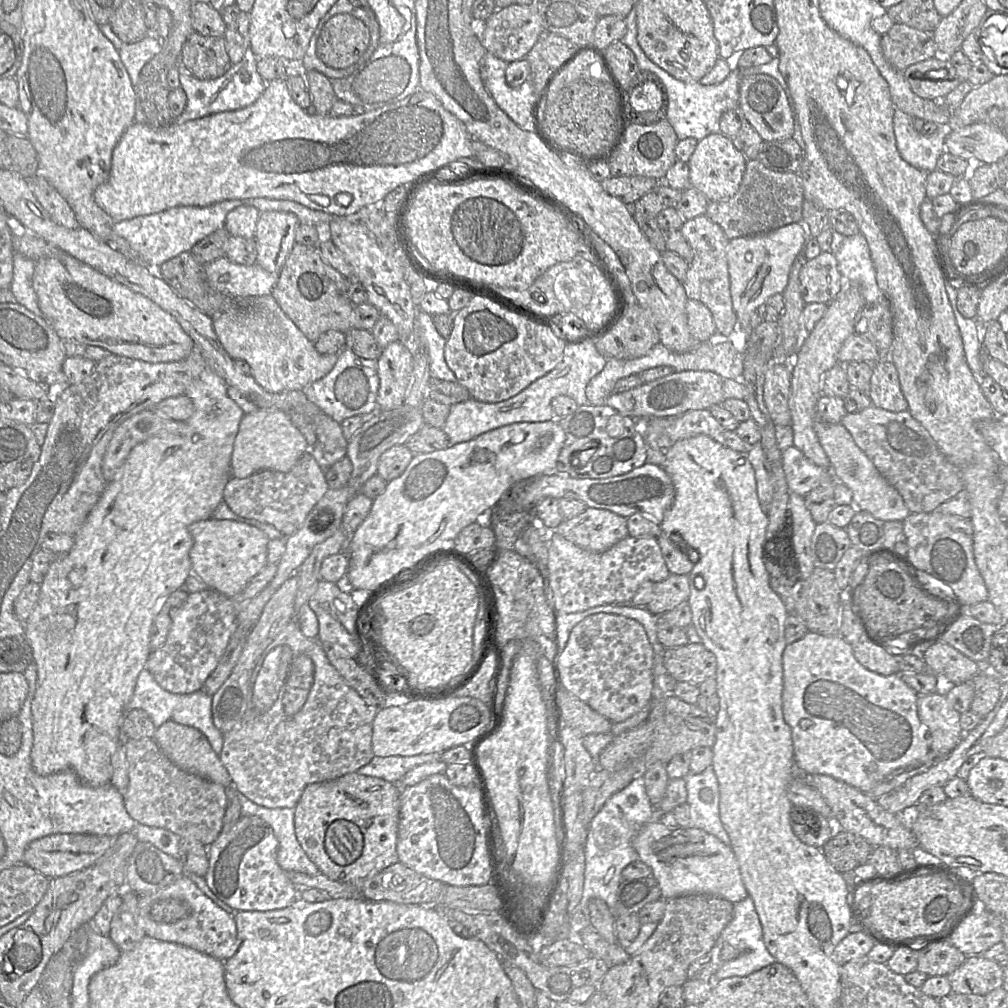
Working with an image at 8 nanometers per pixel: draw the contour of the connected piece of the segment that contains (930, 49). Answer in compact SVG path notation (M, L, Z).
M894 24L888 32L883 34L881 47L889 64L900 72L915 63L933 58L938 54L932 32L918 30L906 24Z

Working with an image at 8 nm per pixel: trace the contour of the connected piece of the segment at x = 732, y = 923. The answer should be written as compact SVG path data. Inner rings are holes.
M747 896L745 899L733 903L732 918L723 929L719 940L712 948L711 952L711 976L708 982L712 984L712 987L717 981L723 978L747 976L776 962L775 958L769 953L764 944L761 923L751 897ZM724 943L728 943L740 950L740 955L730 961L722 962L720 952Z

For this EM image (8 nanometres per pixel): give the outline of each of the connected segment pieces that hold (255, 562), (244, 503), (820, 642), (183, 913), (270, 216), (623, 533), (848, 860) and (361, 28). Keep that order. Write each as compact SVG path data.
M210 518L191 524L188 530L193 538L190 551L192 573L210 589L232 600L267 565L269 539L262 530L254 526Z
M305 453L288 472L263 470L244 479L231 477L223 498L237 515L272 525L283 537L293 535L304 523L307 515L329 489L325 470L312 454Z
M808 632L802 639L787 644L782 655L783 667L783 691L782 691L782 710L784 721L791 728L794 760L799 775L821 774L828 775L844 782L864 793L871 791L877 784L886 779L895 770L918 764L925 760L929 747L929 734L924 729L917 711L918 694L901 680L898 674L888 676L880 675L868 670L861 665L853 654L852 646L847 643L841 635L822 636Z
M187 876L149 894L137 894L139 920L146 935L181 944L221 961L232 957L240 946L234 916L217 906Z
M289 212L260 213L255 233L256 263L264 270L279 273L295 245L297 216Z
M588 507L553 531L584 550L601 553L629 536L626 519L608 510Z
M837 829L821 851L838 873L845 873L867 863L873 848L861 836Z
M337 14L322 28L316 54L328 67L344 69L362 56L369 42L369 29L361 20L349 14Z

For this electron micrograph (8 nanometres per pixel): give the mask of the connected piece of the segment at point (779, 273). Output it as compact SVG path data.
M800 222L800 223L793 223L790 225L783 226L779 229L776 229L774 231L771 231L769 233L765 234L760 234L760 235L754 235L754 236L747 236L747 237L740 237L740 238L735 238L732 240L729 240L727 250L726 250L726 258L727 258L727 263L728 263L728 272L729 272L729 278L730 278L730 292L731 292L731 298L732 298L732 303L733 303L733 308L734 311L737 315L738 319L738 328L745 333L747 336L747 346L748 346L748 337L753 331L751 325L750 325L750 318L751 315L762 305L766 304L766 301L773 295L776 294L782 294L788 284L788 279L789 279L789 274L792 265L794 262L802 255L806 241L808 238L808 233L806 232L806 227L805 225Z

